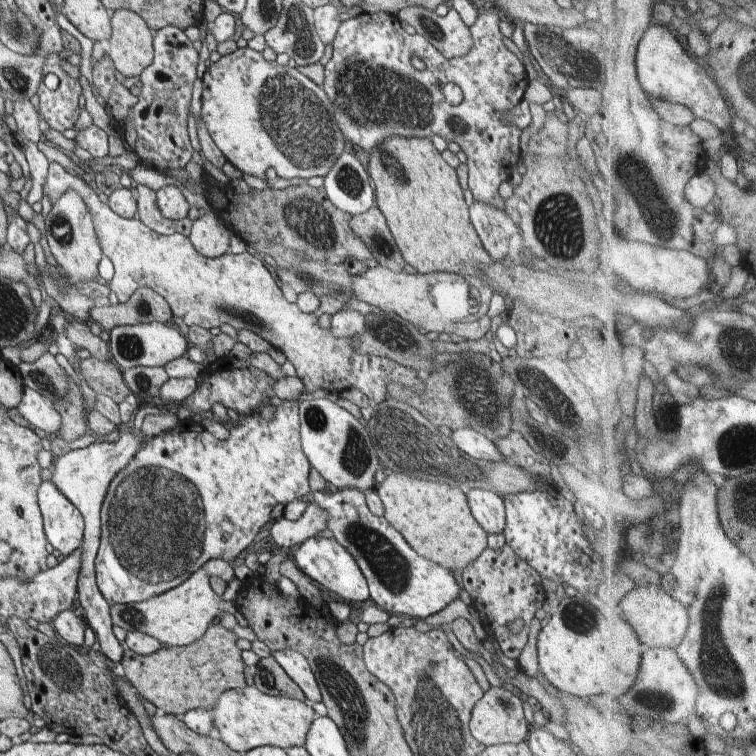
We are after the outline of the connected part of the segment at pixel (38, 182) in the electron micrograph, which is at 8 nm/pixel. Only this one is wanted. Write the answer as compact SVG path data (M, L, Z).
M24 139L22 150L30 167L32 179L32 188L28 194L26 201L31 206L42 200L44 194L44 182L48 178L49 163L44 153L42 153L34 142Z

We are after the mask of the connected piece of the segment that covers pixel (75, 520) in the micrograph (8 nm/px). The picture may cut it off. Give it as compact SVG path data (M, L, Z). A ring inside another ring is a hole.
M42 481L36 496L47 542L62 556L72 554L83 541L85 524L82 512L51 481Z

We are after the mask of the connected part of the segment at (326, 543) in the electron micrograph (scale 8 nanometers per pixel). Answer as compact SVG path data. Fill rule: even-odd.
M310 537L300 544L298 549L293 551L292 558L296 566L306 576L316 580L324 588L328 588L332 592L332 596L340 596L346 602L364 602L364 600L370 598L368 583L358 563L353 556L350 556L350 552L336 542L334 538Z

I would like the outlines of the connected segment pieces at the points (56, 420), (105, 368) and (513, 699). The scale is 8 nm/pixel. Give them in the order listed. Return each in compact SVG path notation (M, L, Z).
M26 386L17 409L27 424L44 430L48 437L56 435L62 424L62 411L54 407L52 399Z
M91 356L81 362L80 369L82 378L96 394L108 396L119 403L131 393L123 381L122 371L112 359L106 362Z
M491 687L471 711L469 730L472 737L484 747L502 744L519 744L526 740L529 734L529 724L525 720L523 703L510 690L503 687Z

